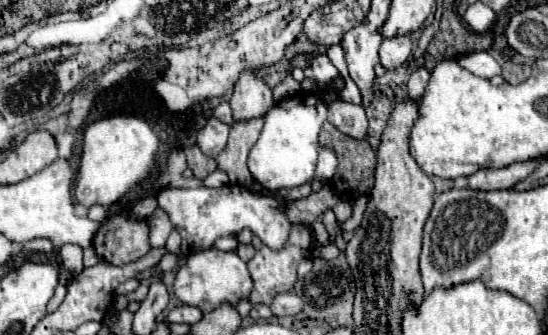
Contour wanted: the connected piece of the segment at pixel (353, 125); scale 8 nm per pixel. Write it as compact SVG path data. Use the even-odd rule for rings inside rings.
M342 100L332 102L328 106L328 122L352 138L358 138L358 140L366 138L368 120L362 104L350 104Z

